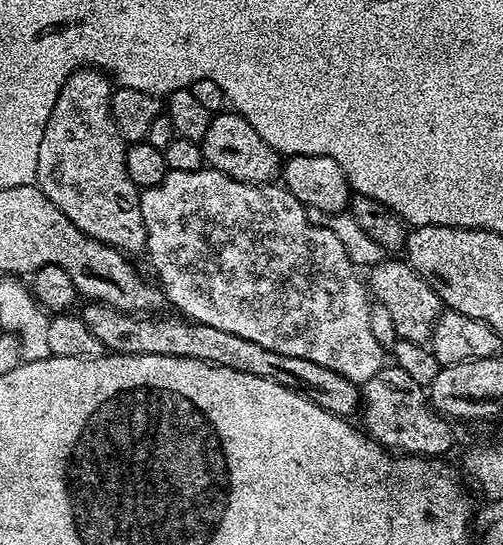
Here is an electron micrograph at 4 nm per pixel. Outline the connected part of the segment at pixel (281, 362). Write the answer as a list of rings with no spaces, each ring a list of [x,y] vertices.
[[[95,301],[89,302],[87,306],[88,308],[82,311],[84,324],[109,352],[117,355],[190,357],[217,367],[238,369],[242,373],[252,373],[254,377],[278,381],[278,385],[300,392],[310,401],[314,401],[314,405],[335,415],[352,417],[352,414],[356,415],[361,410],[361,388],[358,384],[342,377],[340,373],[334,373],[334,369],[326,369],[326,365],[314,365],[314,361],[302,361],[302,357],[286,357],[282,353],[262,349],[262,345],[246,341],[246,337],[234,337],[234,333],[222,333],[222,329],[194,323],[183,317],[141,317],[136,313],[115,311],[113,307]]]

